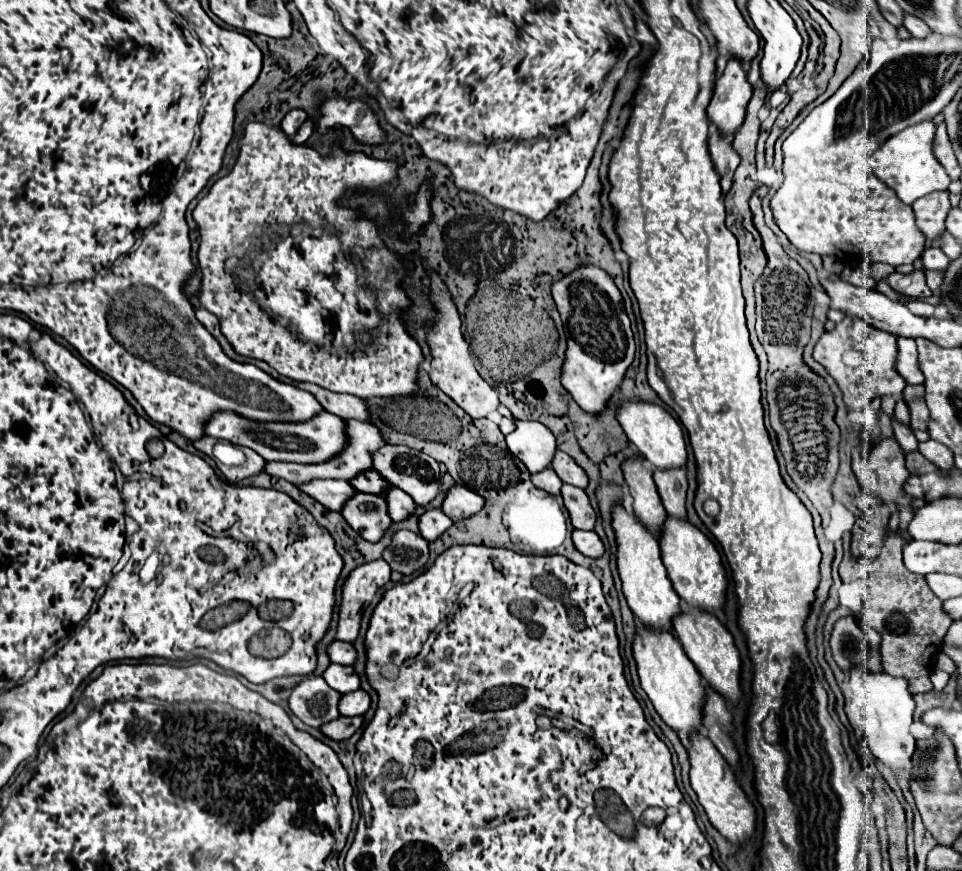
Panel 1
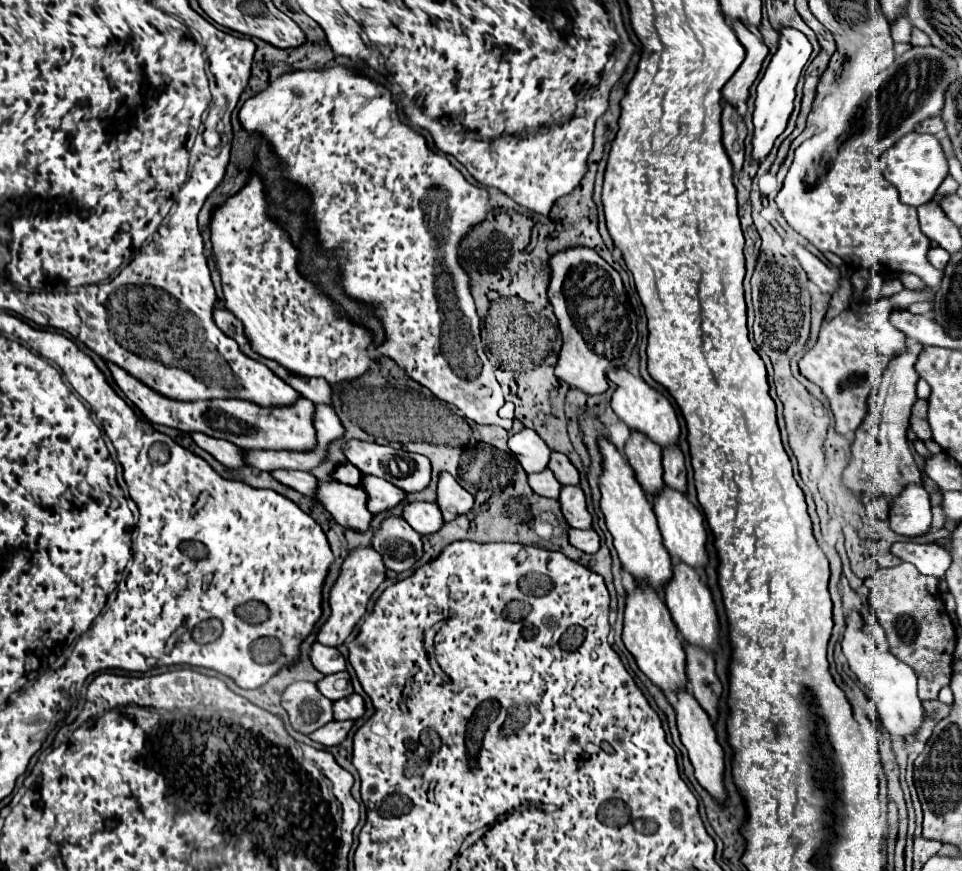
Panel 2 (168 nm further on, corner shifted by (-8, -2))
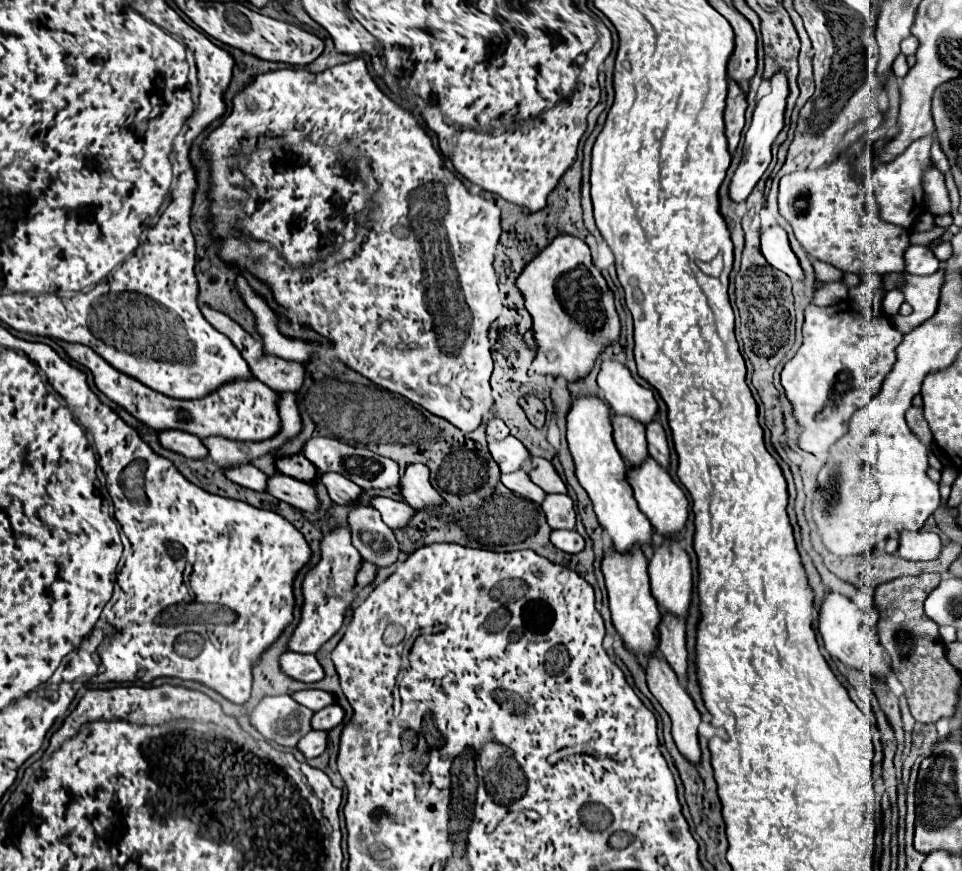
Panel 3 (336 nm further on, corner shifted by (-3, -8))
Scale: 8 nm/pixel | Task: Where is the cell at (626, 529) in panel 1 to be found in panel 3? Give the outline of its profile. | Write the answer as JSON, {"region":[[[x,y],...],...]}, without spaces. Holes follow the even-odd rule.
{"region":[[[599,396],[571,398],[571,408],[567,412],[567,444],[575,464],[577,482],[591,498],[599,524],[607,528],[613,540],[613,546],[619,552],[627,552],[635,542],[639,542],[641,546],[651,544],[651,524],[635,504],[631,486],[627,486],[627,480],[625,480],[627,466],[613,444],[611,430],[613,428],[609,420],[609,406],[605,400],[601,400]]]}

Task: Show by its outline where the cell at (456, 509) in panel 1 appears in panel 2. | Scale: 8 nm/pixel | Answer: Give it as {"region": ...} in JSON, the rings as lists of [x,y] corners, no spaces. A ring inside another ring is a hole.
{"region":[[[440,474],[438,480],[438,506],[446,522],[452,522],[460,514],[468,514],[474,506],[474,496],[464,490],[450,474]]]}

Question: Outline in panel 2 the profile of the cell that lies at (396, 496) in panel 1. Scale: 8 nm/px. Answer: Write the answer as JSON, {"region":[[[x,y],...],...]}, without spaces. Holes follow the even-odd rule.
{"region":[[[364,476],[362,488],[368,494],[368,510],[372,510],[372,514],[388,512],[390,508],[398,506],[406,498],[404,490],[400,490],[400,488],[392,486],[390,482],[376,478],[376,476]]]}

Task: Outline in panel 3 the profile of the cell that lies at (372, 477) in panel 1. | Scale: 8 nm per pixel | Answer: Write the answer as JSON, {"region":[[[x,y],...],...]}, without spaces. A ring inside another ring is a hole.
{"region":[[[303,454],[281,456],[275,460],[275,468],[277,468],[277,472],[283,472],[291,478],[299,478],[301,482],[313,482],[319,478],[319,472]]]}

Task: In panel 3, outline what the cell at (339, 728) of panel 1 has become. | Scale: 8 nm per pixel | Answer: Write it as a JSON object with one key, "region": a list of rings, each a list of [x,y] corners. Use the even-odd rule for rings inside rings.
{"region":[[[307,732],[299,742],[297,742],[297,750],[303,752],[305,758],[317,758],[325,752],[327,748],[327,732]]]}

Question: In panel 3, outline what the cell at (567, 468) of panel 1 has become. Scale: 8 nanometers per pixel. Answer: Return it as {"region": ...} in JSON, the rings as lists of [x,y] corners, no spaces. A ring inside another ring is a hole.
{"region":[[[531,458],[531,468],[527,474],[529,474],[531,482],[535,482],[545,492],[561,492],[561,494],[567,492],[567,486],[555,472],[553,464],[543,458]]]}

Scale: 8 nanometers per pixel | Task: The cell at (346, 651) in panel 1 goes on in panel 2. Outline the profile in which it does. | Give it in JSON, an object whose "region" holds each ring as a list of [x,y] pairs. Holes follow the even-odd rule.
{"region":[[[318,642],[310,650],[310,660],[322,674],[334,674],[334,672],[346,670],[346,660],[340,654],[340,650],[330,648],[330,646],[322,646]]]}

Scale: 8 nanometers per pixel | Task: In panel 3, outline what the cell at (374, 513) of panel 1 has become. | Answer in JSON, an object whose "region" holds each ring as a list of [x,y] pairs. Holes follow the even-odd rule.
{"region":[[[275,474],[267,478],[267,494],[275,496],[281,502],[291,504],[297,510],[305,510],[305,512],[315,512],[317,510],[317,496],[311,484],[295,480],[291,476],[283,476],[283,474]]]}

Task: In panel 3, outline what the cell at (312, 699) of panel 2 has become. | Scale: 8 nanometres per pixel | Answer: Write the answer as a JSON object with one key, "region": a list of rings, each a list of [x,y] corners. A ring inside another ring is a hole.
{"region":[[[291,696],[263,698],[249,714],[249,724],[267,740],[291,748],[307,734],[311,710],[295,704]]]}

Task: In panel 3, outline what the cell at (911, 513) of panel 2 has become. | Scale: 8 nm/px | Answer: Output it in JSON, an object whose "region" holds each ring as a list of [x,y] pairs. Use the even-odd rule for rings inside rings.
{"region":[[[903,532],[899,544],[899,556],[905,560],[935,560],[941,552],[941,538],[933,532]]]}

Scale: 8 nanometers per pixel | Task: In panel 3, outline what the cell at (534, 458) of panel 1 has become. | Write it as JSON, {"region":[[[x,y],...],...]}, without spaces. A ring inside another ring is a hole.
{"region":[[[513,436],[489,442],[487,450],[501,472],[515,472],[521,468],[523,462],[529,460],[529,452],[525,452],[523,444]]]}

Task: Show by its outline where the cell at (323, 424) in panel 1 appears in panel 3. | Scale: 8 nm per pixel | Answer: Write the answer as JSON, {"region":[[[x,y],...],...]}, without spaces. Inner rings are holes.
{"region":[[[55,340],[55,342],[67,352],[67,356],[71,360],[75,360],[77,364],[91,370],[99,392],[103,392],[115,404],[123,406],[131,416],[135,416],[137,420],[141,420],[143,424],[147,424],[153,430],[177,428],[177,430],[185,430],[185,432],[201,436],[201,438],[203,436],[223,436],[229,440],[265,440],[279,432],[279,416],[275,412],[277,394],[255,378],[231,380],[197,400],[177,400],[177,398],[167,398],[167,396],[147,388],[139,380],[115,370],[109,362],[105,362],[89,346],[71,344],[71,342],[63,342],[63,340]]]}

